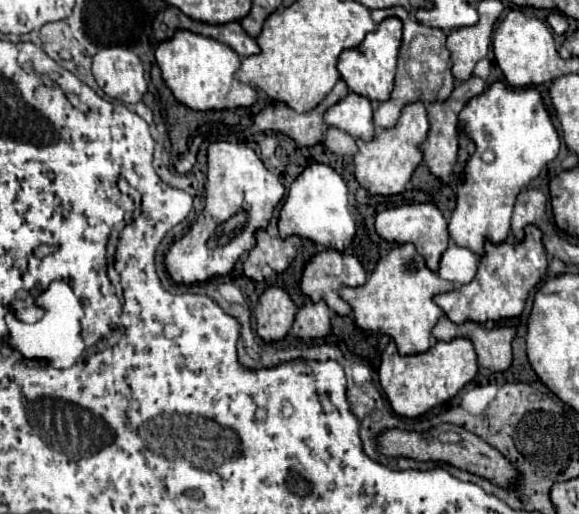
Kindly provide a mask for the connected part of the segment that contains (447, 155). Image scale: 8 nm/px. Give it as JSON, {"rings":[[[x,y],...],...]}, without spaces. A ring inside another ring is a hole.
{"rings":[[[471,75],[467,81],[463,81],[463,83],[459,83],[455,89],[453,89],[453,93],[449,95],[449,99],[445,99],[445,101],[433,101],[433,103],[425,103],[425,107],[427,107],[427,113],[429,113],[429,135],[427,135],[427,141],[423,143],[423,153],[425,153],[425,163],[427,163],[427,167],[431,169],[431,173],[433,175],[437,175],[441,181],[449,181],[451,179],[451,175],[453,175],[453,167],[455,167],[455,161],[457,161],[457,149],[459,149],[459,137],[457,137],[457,115],[459,115],[459,111],[465,107],[465,103],[471,99],[471,97],[475,97],[475,95],[479,95],[479,93],[483,93],[485,91],[485,81],[483,79],[479,79],[479,77],[475,77],[475,75]]]}

